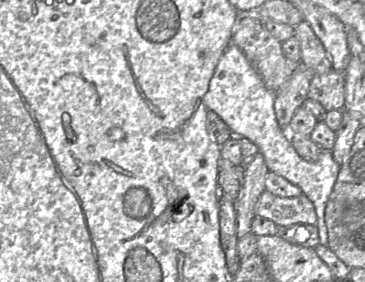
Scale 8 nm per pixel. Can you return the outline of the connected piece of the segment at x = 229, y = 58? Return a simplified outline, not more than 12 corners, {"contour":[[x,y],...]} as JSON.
{"contour":[[230,44],[203,103],[312,201],[320,244],[340,165],[299,156],[276,93]]}

